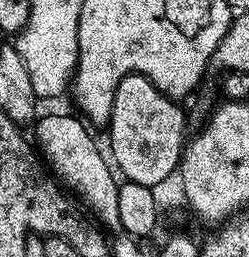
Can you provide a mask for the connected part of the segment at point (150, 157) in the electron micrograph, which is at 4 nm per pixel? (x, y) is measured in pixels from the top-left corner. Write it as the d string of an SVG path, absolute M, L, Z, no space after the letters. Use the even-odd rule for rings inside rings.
M129 74L120 80L112 100L112 116L108 127L108 143L125 181L158 188L165 178L175 177L182 152L188 141L186 114L175 99L164 96L152 80L139 74Z

